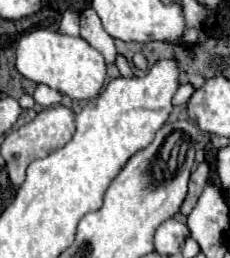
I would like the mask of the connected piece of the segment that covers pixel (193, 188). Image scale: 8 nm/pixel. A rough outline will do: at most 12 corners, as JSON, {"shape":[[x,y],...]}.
{"shape":[[200,163],[190,177],[188,195],[180,209],[188,215],[206,187],[210,167]]}

